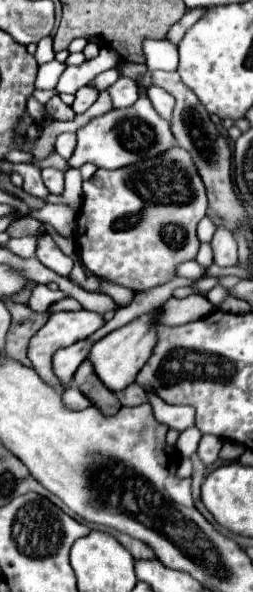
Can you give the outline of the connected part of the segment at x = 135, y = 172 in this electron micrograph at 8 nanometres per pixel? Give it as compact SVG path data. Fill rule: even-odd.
M174 146L170 154L162 158L150 158L150 162L138 162L138 166L126 166L124 170L98 170L84 182L84 202L78 214L76 244L82 264L100 278L130 288L132 292L146 292L170 282L176 276L176 266L194 260L200 248L196 238L196 226L206 216L208 200L202 178L196 166L180 146Z

